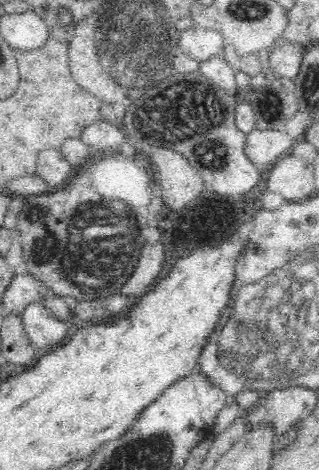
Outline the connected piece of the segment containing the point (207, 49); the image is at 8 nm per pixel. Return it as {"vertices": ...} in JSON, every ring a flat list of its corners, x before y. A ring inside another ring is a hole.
{"vertices":[[203,27,201,31,199,31,199,29,193,31,193,29,188,28,180,33,178,44,180,49,183,49,182,52,184,54,187,54,200,64,201,61,211,59,211,57,225,61,224,38,221,33,214,29,205,29],[191,35,195,35,195,37,191,39],[189,49,193,49,195,53,191,53]]}

